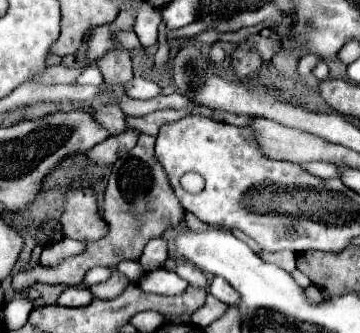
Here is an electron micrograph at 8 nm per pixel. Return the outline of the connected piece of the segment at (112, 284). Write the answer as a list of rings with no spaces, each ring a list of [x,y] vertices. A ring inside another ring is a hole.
[[[115,267],[111,269],[112,275],[107,281],[90,287],[91,292],[96,298],[116,298],[116,296],[119,296],[129,285],[129,280],[121,275]]]

